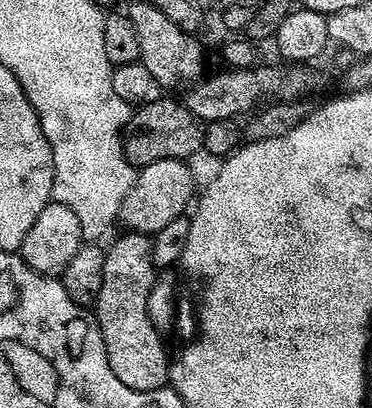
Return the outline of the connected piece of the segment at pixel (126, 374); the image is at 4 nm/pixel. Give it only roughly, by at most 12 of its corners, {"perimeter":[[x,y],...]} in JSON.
{"perimeter":[[146,233],[105,248],[95,319],[111,374],[131,390],[169,384],[152,324],[159,272]]}

